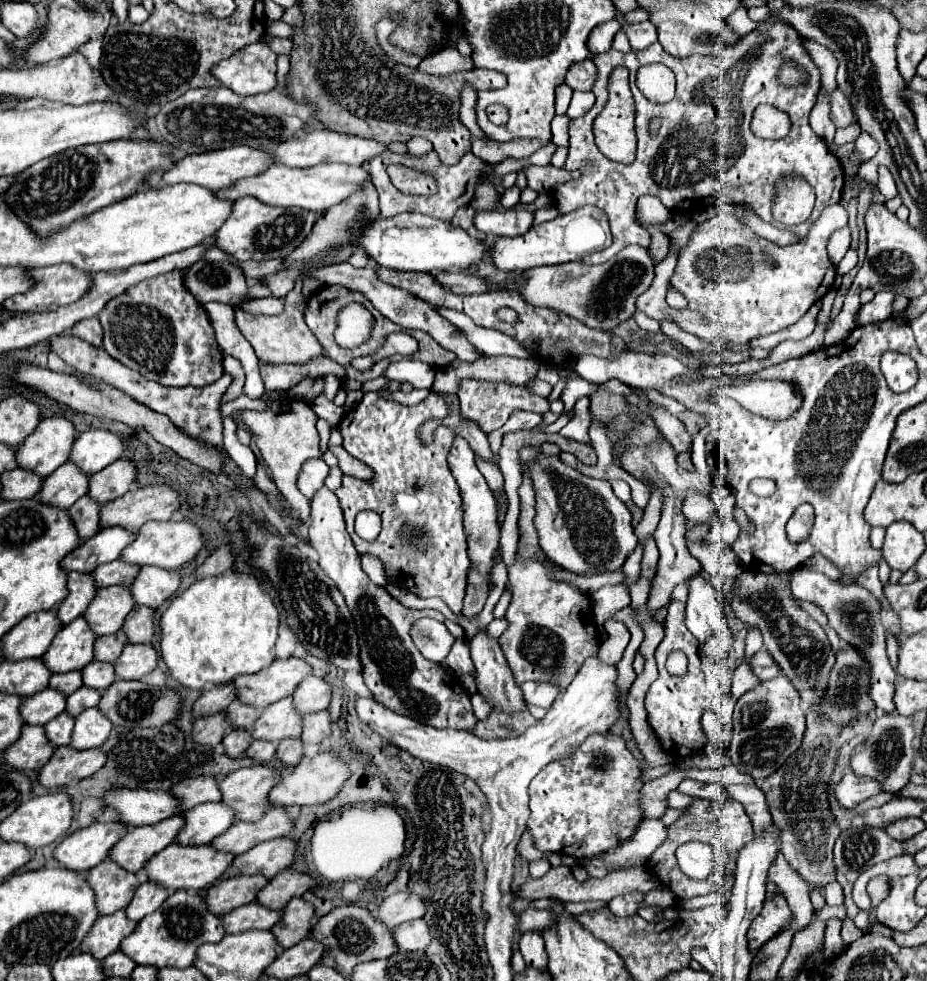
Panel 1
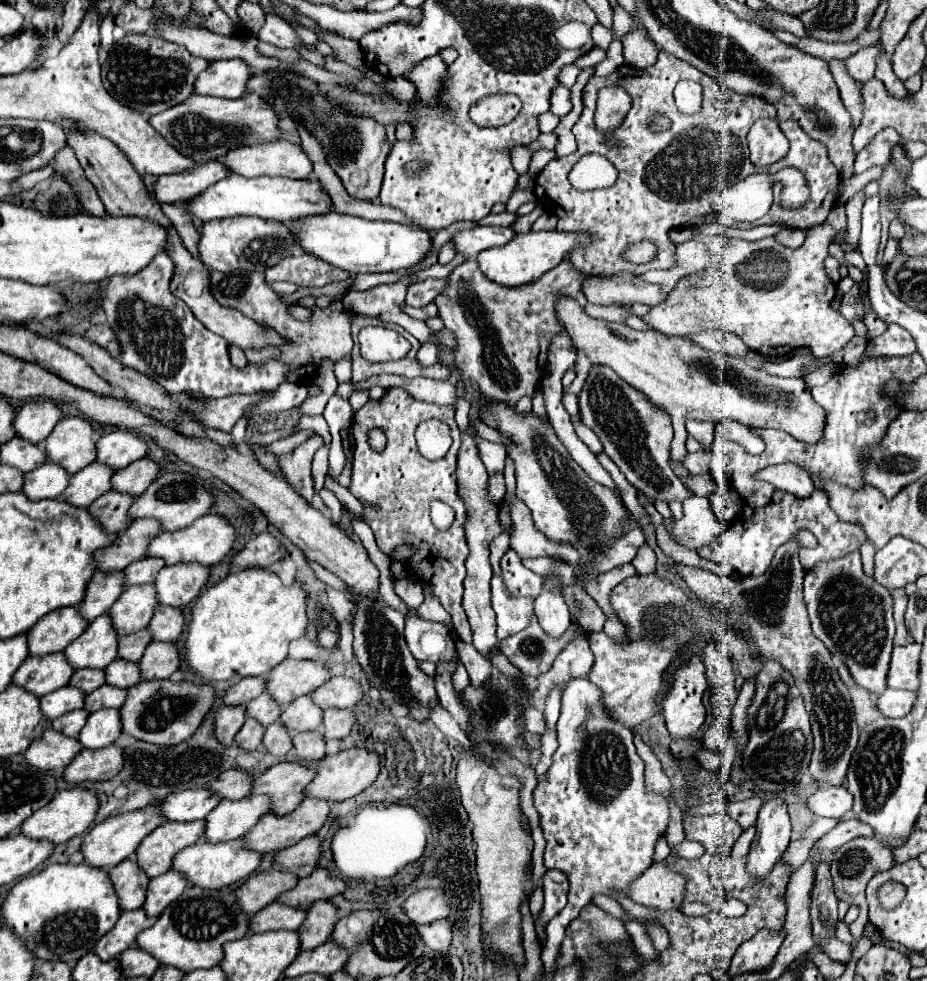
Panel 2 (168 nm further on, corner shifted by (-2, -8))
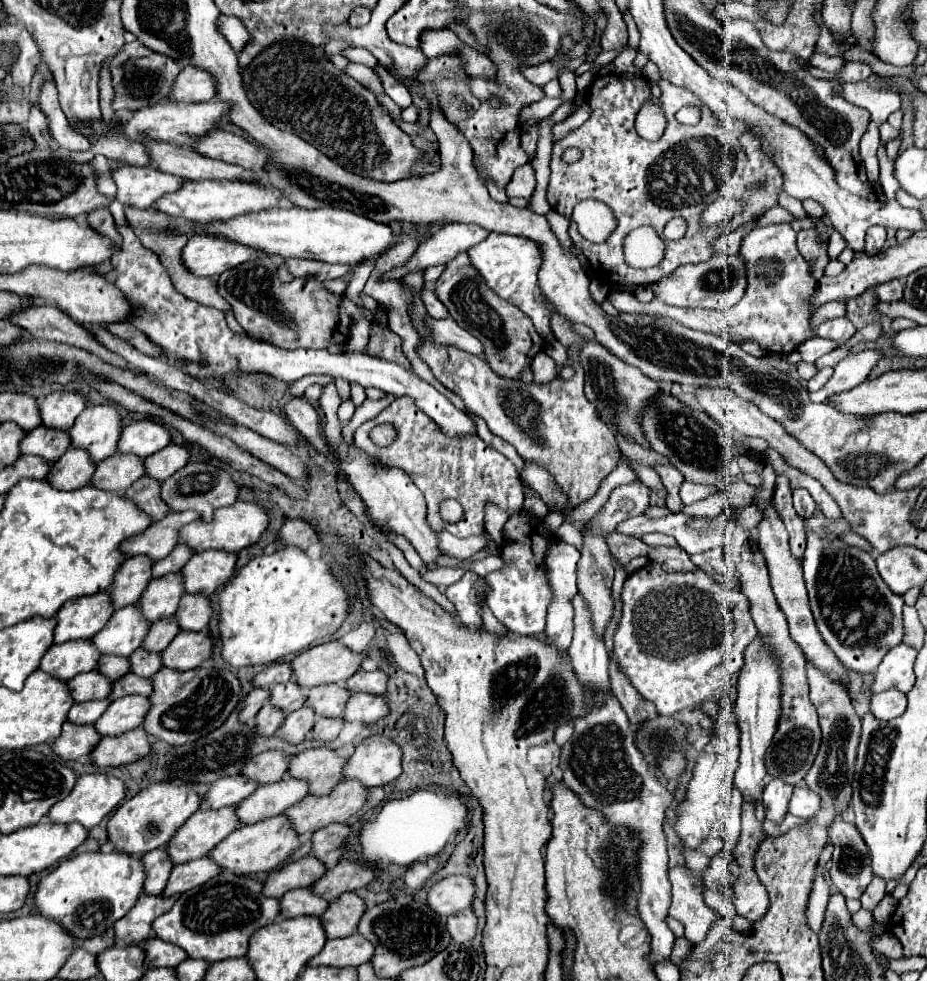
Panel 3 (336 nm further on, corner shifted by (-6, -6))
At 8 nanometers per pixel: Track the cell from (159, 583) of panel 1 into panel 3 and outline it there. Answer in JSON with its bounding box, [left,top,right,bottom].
[180,551,238,595]

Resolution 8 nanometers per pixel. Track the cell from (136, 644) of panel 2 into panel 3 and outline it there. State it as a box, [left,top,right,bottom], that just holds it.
[144,617,180,653]

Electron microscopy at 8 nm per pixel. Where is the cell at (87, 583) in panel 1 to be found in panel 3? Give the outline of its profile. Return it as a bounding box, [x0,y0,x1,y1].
[110,555,154,609]

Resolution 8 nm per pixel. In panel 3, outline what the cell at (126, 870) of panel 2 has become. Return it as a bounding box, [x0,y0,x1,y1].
[144,849,174,895]

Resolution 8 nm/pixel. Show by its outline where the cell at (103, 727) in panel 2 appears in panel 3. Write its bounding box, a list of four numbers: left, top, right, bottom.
[96,695,148,735]

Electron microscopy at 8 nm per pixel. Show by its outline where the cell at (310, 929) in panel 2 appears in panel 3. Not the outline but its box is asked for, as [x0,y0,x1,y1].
[322,893,364,939]

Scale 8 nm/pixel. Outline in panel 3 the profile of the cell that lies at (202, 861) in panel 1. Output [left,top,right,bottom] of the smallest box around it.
[208,815,302,875]

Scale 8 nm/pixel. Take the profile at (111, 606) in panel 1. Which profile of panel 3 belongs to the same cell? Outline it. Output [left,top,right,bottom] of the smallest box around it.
[138,573,184,623]

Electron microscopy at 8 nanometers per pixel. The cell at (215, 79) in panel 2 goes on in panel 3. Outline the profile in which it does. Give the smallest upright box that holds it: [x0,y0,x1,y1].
[168,67,216,103]

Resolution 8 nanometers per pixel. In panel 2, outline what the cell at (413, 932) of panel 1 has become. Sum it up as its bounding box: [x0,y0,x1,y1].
[420,919,452,951]

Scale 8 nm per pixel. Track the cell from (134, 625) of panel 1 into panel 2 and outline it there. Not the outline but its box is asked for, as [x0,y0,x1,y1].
[148,605,184,641]

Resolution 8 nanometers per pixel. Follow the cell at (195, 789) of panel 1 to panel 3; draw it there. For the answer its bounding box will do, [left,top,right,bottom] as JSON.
[242,751,290,785]

